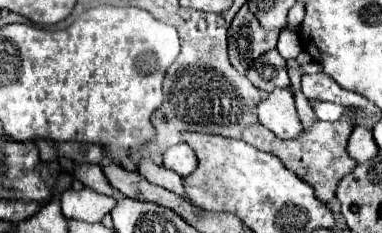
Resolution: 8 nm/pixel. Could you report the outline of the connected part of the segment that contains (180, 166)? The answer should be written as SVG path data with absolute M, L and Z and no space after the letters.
M180 142L176 146L170 146L166 152L164 152L164 168L180 174L180 176L186 176L186 174L192 174L196 170L196 154L194 150Z

